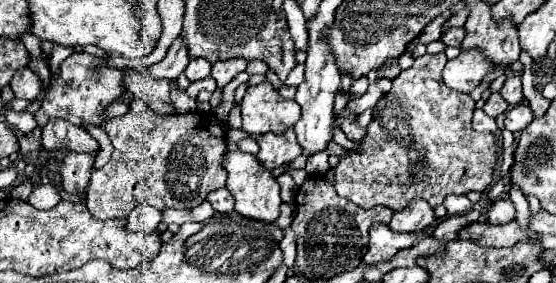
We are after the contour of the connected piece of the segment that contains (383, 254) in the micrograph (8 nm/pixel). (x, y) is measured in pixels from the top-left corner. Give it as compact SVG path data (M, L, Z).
M373 224L369 232L367 254L363 256L365 264L377 264L393 258L403 248L411 248L417 242L417 234L397 234L391 232L385 224Z

